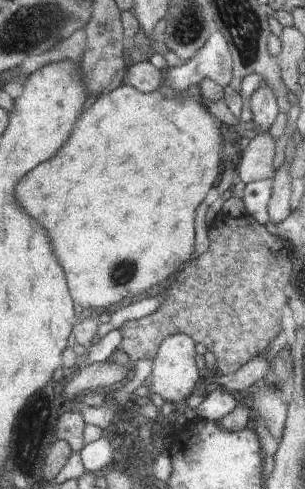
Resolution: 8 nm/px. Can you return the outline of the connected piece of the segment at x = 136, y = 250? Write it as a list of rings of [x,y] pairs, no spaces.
[[[128,83],[109,94],[103,94],[96,100],[97,102],[85,112],[85,116],[81,116],[77,132],[73,132],[73,140],[69,140],[69,144],[61,150],[61,154],[55,160],[41,164],[29,176],[25,176],[25,180],[21,180],[21,188],[17,188],[17,200],[21,200],[21,206],[27,208],[31,216],[37,216],[37,220],[41,220],[41,224],[45,224],[49,232],[53,232],[53,244],[57,244],[57,256],[61,256],[61,264],[65,264],[65,272],[69,272],[69,288],[73,292],[73,298],[85,308],[102,312],[148,296],[151,291],[167,283],[185,264],[185,260],[193,252],[193,212],[205,198],[205,194],[209,192],[211,184],[219,174],[222,150],[221,134],[215,128],[216,118],[200,106],[200,103],[185,95],[171,95],[164,89],[145,94]]]

